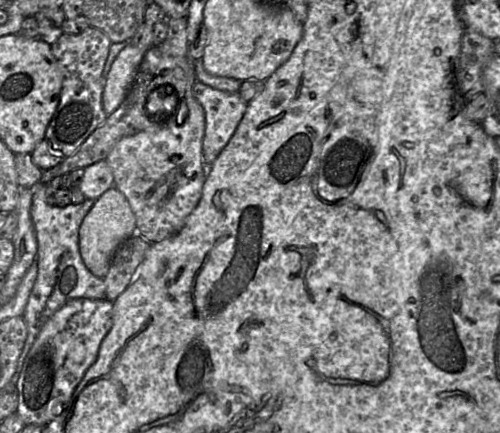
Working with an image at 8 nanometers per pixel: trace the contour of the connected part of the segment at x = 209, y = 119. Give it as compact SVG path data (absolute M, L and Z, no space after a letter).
M196 80L193 96L204 110L202 159L209 168L231 139L246 111L247 102L238 92L217 90Z

